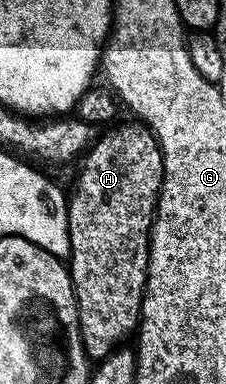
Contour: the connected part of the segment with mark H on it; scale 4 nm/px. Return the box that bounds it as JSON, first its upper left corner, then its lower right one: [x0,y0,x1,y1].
[67,122,163,362]

